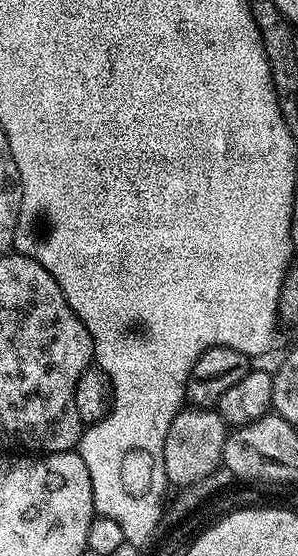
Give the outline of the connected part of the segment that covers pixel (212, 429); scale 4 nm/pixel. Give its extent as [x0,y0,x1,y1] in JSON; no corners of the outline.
[163,409,226,489]

